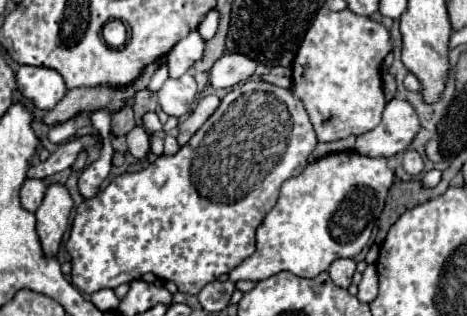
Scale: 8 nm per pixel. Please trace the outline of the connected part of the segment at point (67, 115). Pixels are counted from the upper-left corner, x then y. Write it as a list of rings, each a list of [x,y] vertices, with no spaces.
[[[155,61],[149,67],[145,67],[141,77],[123,91],[115,91],[111,87],[71,89],[63,97],[63,101],[59,101],[59,105],[55,105],[55,109],[47,111],[41,117],[41,121],[45,125],[59,125],[59,123],[65,123],[65,121],[69,121],[81,113],[95,113],[95,109],[107,109],[109,113],[117,113],[125,107],[123,101],[131,101],[137,91],[141,91],[149,85],[149,79],[155,73],[155,69],[159,67],[159,63],[161,61]]]

